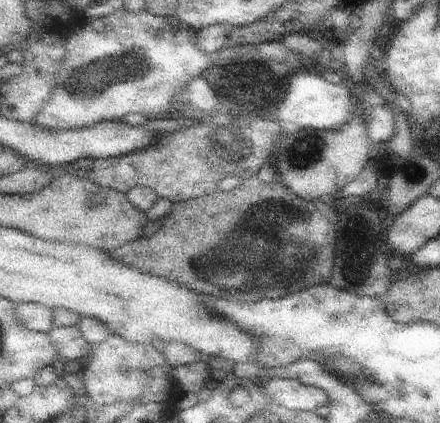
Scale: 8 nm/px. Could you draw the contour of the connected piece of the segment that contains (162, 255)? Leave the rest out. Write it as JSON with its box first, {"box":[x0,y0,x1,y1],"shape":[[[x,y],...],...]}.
{"box":[110,176,337,301],"shape":[[[255,176],[242,179],[239,187],[227,192],[217,189],[212,194],[202,195],[200,198],[191,198],[187,201],[175,202],[171,210],[171,215],[164,219],[160,229],[156,233],[148,238],[138,238],[137,240],[126,243],[115,249],[113,253],[110,253],[110,256],[115,261],[138,269],[150,276],[157,276],[167,281],[178,283],[187,289],[197,291],[197,293],[209,293],[209,295],[213,295],[213,297],[227,297],[227,299],[239,299],[239,301],[259,301],[259,299],[265,299],[265,297],[269,297],[269,299],[271,299],[271,297],[285,297],[314,285],[327,285],[330,283],[334,270],[336,252],[335,224],[337,217],[335,217],[335,214],[333,207],[323,201],[319,201],[319,199],[307,201],[299,197],[280,179],[277,182],[267,183]]]}

